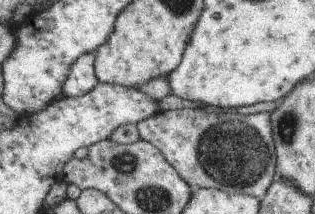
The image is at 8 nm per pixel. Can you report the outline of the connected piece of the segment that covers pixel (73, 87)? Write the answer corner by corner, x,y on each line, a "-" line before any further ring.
96,52
81,55
73,63
64,84
64,96
80,97
92,91
100,82
96,73

